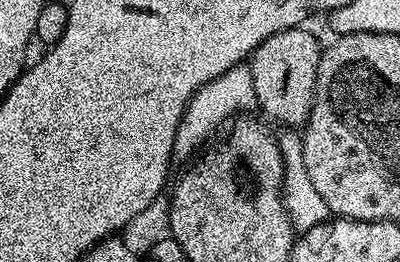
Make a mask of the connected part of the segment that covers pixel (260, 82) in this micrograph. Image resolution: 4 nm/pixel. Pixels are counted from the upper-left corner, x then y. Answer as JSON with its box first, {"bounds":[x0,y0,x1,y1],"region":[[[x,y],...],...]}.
{"bounds":[250,31,317,129],"region":[[[279,31],[278,33],[274,33],[272,37],[266,37],[266,41],[262,41],[262,45],[258,45],[258,49],[253,51],[250,59],[250,66],[252,68],[252,84],[254,85],[254,89],[256,90],[256,103],[258,107],[261,107],[262,110],[265,111],[266,114],[269,115],[270,118],[273,119],[276,123],[285,123],[283,126],[288,129],[300,129],[303,128],[304,124],[308,121],[308,114],[310,113],[310,109],[312,108],[312,90],[316,88],[316,60],[317,56],[312,55],[312,47],[308,44],[308,39],[304,35],[296,35],[300,33],[293,33],[292,31]]]}

